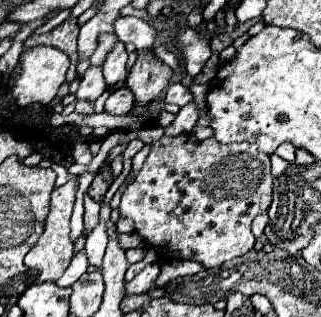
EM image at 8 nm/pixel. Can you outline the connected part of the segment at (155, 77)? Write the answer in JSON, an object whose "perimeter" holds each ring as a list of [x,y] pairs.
{"perimeter":[[[139,54],[127,80],[127,86],[135,94],[135,106],[143,106],[155,100],[169,86],[171,76],[173,76],[173,70],[169,66],[155,62],[149,54],[147,58],[145,54]]]}

